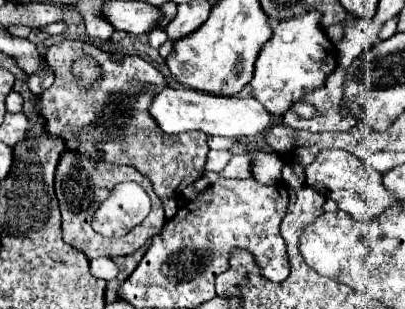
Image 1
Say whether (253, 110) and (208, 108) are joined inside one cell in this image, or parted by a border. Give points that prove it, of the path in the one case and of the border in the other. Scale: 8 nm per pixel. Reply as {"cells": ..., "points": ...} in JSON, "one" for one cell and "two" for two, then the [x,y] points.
{"cells":"one","points":[[230,115]]}

